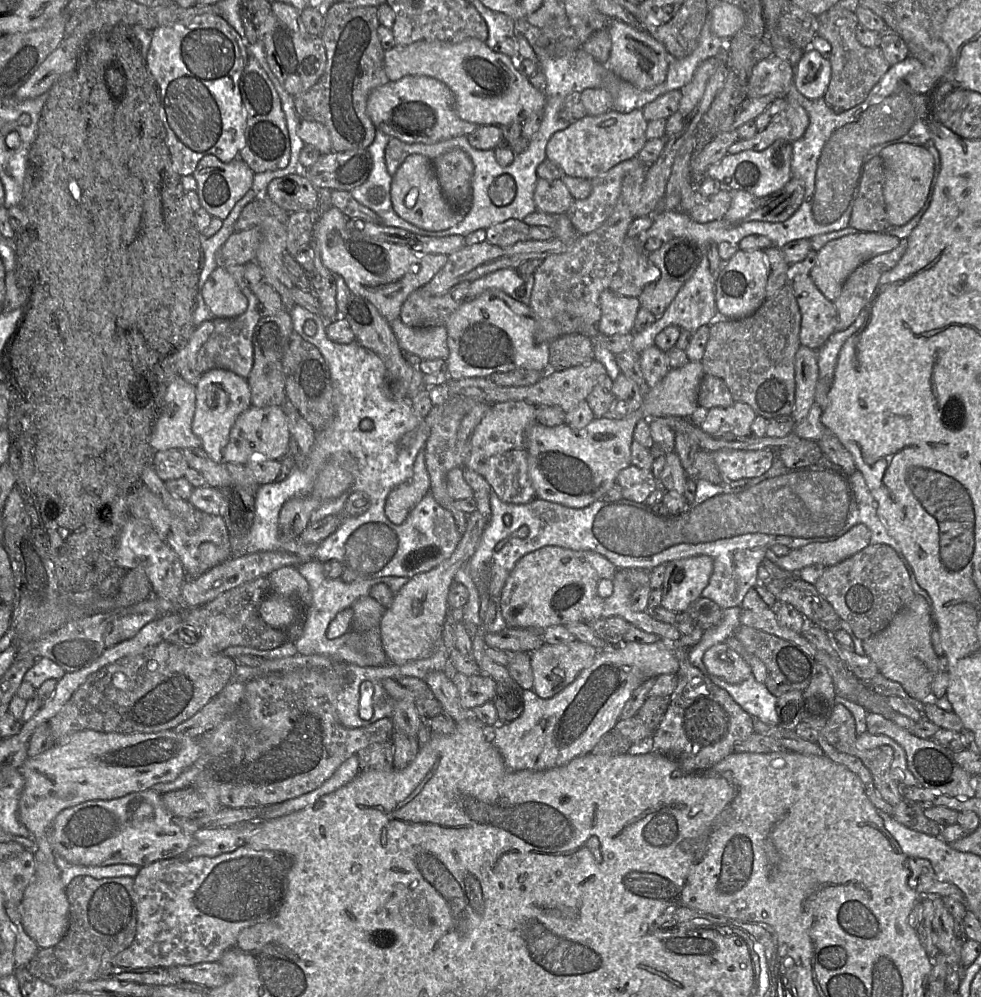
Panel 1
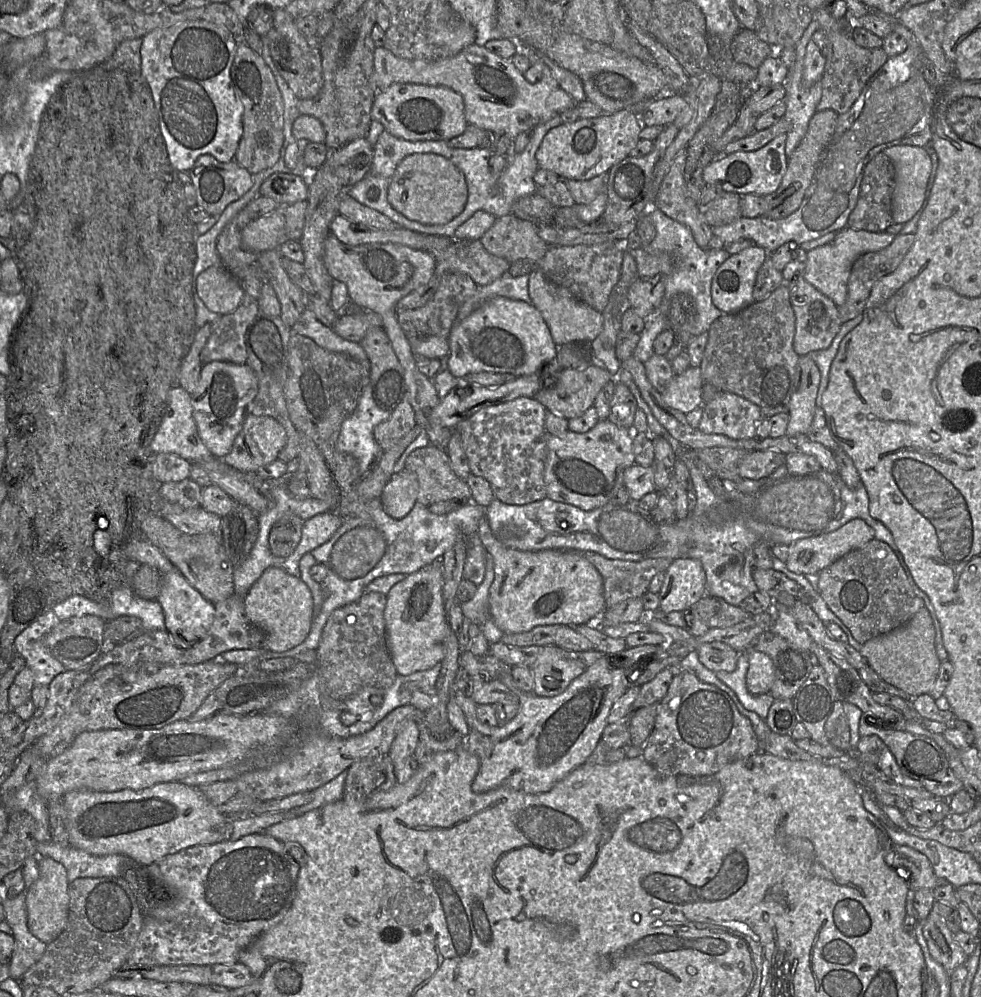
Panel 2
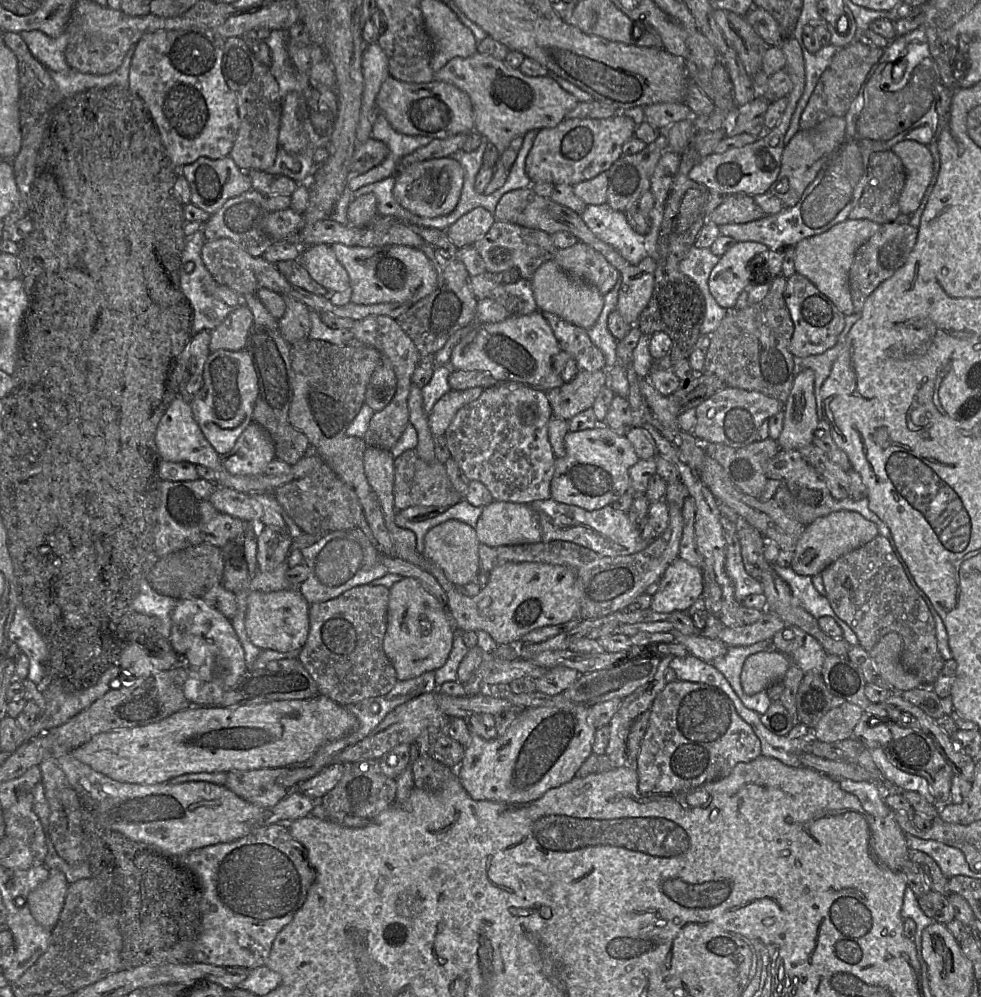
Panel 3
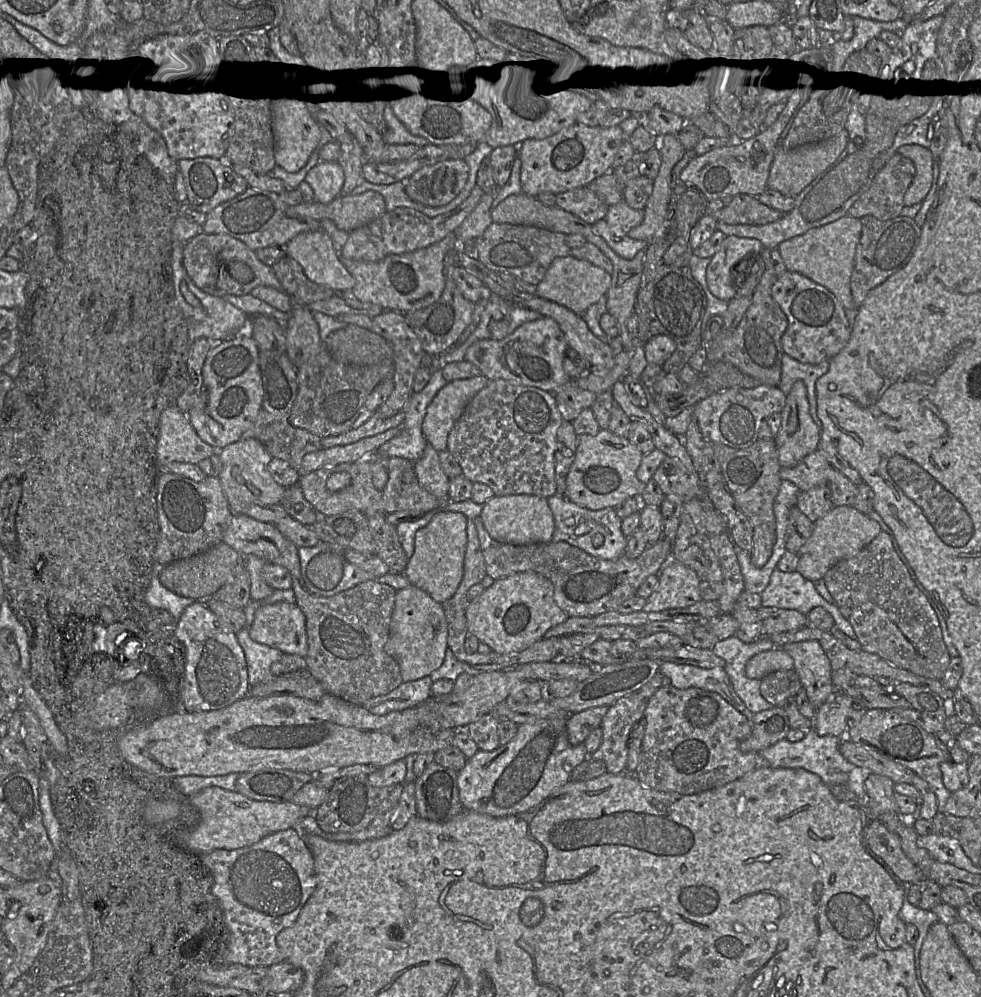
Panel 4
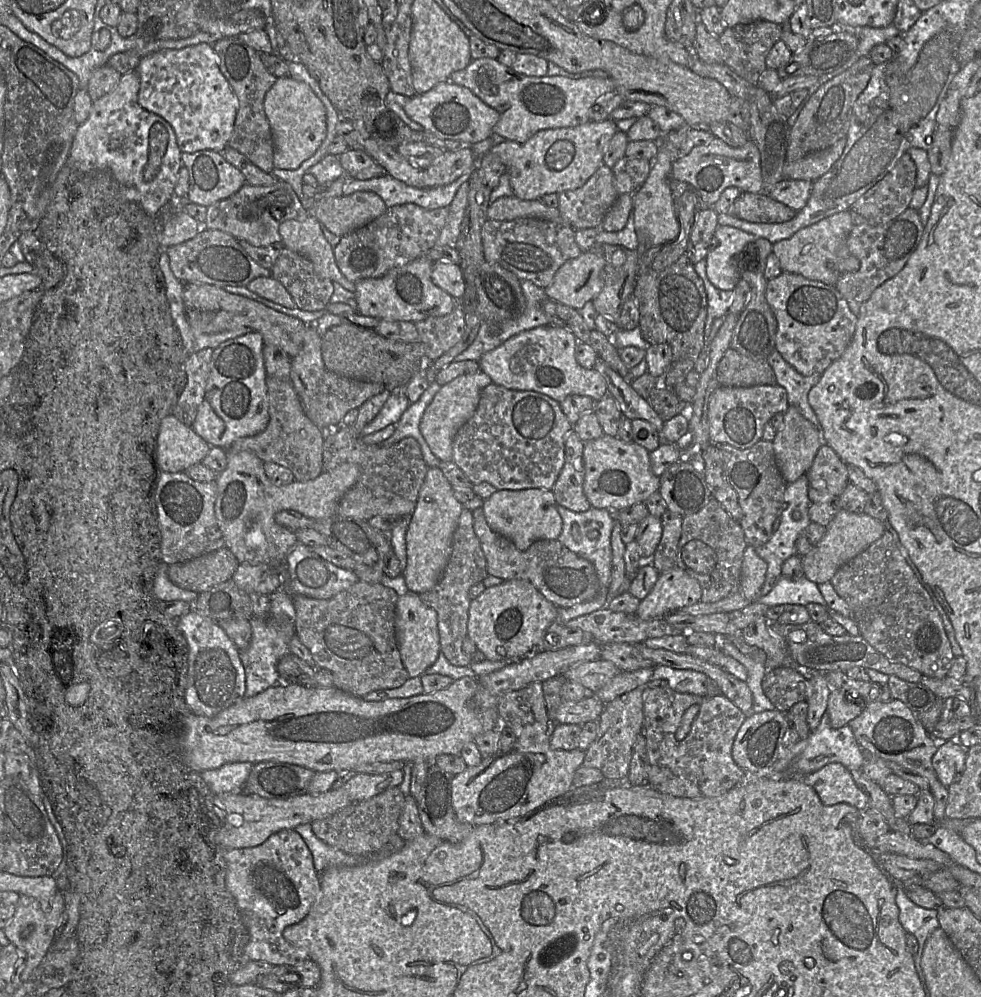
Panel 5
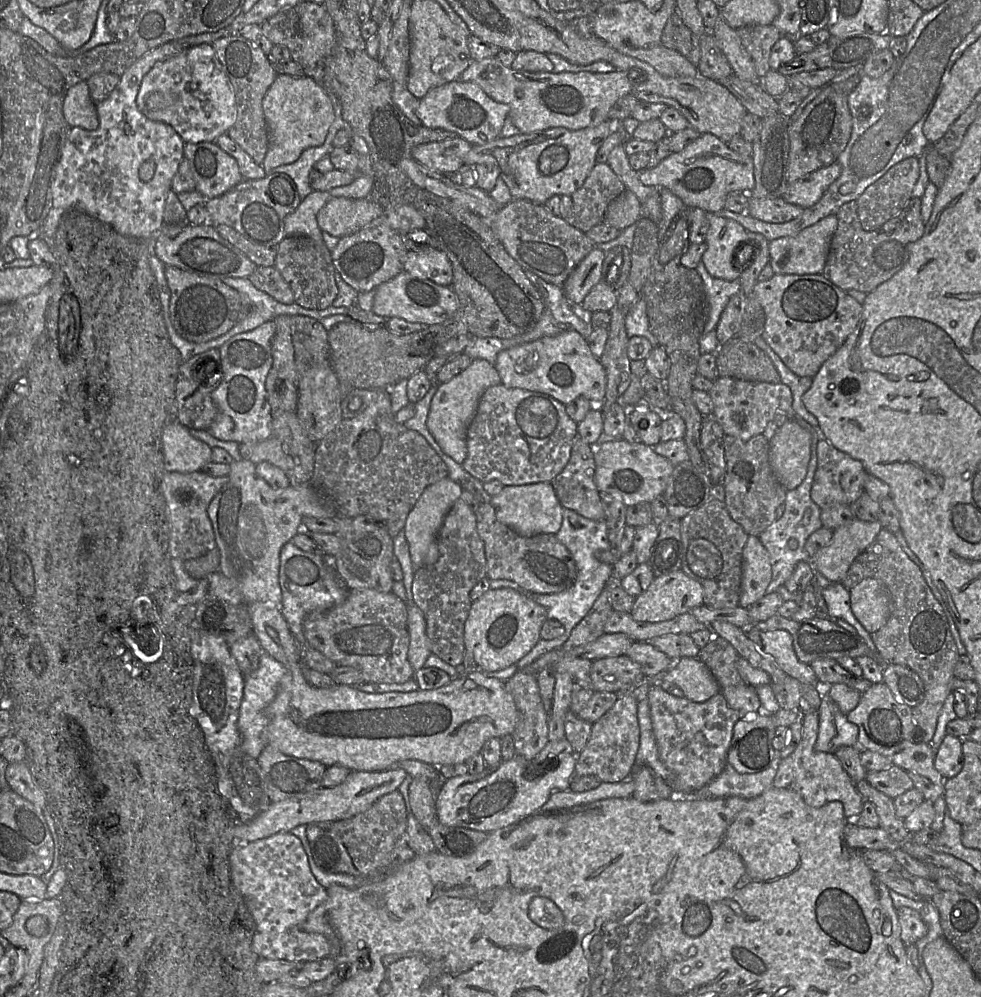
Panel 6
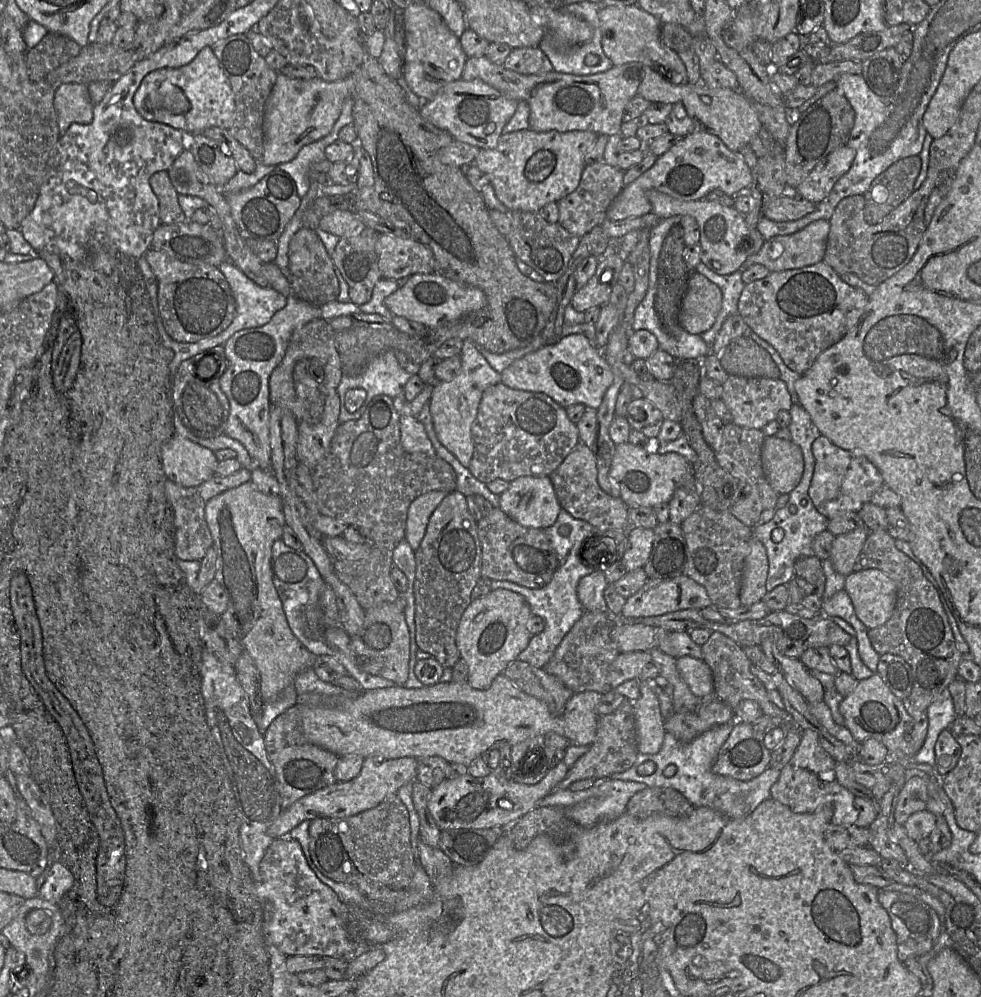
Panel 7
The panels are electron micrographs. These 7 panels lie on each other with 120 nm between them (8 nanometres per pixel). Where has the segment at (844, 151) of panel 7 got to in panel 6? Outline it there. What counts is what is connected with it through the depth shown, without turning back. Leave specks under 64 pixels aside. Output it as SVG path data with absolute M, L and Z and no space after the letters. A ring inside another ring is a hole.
M835 161L829 166L820 168L804 178L789 184L783 199L804 209L816 204L828 187L840 176L841 166Z

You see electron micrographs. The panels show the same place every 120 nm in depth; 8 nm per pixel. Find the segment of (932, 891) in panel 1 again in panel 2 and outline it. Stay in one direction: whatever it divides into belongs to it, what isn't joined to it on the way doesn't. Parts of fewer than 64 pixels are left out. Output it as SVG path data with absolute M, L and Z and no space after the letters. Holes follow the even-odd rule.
M893 843L891 850L885 856L885 863L901 878L907 882L909 879L912 892L922 888L934 890L938 886L949 883L936 876L932 864L924 854L909 846ZM900 867L908 874L901 873L898 869Z

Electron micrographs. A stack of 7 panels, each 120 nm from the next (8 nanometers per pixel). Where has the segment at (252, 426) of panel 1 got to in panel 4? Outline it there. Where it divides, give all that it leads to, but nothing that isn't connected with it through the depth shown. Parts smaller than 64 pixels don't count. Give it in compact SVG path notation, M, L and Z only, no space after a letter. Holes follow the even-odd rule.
M241 439L217 451L223 463L223 469L218 478L234 515L243 515L252 504L268 506L280 503L285 488L271 477L268 464L272 456L259 440Z

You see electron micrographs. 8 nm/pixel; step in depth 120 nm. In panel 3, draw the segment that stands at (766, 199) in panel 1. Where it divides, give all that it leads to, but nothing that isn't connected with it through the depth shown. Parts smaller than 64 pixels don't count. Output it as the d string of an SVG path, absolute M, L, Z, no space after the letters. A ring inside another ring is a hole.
M833 116L813 128L799 130L783 150L779 175L768 193L778 197L785 208L795 206L806 188L814 181L833 154L846 142L846 139L844 117Z

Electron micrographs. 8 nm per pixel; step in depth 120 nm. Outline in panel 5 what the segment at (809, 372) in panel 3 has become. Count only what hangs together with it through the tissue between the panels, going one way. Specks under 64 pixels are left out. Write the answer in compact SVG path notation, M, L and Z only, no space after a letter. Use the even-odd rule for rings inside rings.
M789 406L784 413L783 426L773 440L776 463L787 484L797 481L808 472L822 444L823 437L816 427L795 406Z

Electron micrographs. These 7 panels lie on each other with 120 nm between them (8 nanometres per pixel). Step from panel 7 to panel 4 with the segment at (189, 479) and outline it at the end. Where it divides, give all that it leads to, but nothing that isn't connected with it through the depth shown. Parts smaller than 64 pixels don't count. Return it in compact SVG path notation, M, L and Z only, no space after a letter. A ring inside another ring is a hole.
M176 405L166 408L160 420L157 458L162 466L172 463L199 464L218 452L204 442Z

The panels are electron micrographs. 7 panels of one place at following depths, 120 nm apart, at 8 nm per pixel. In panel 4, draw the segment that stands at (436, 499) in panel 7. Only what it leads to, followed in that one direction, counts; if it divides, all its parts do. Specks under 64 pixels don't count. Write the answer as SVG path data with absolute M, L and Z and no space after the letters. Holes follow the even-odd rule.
M427 443L422 456L414 462L419 484L439 500L449 499L450 479L439 462L439 452ZM437 509L431 521L415 534L414 553L408 559L404 576L442 604L455 594L463 578L466 546L467 517L460 512Z

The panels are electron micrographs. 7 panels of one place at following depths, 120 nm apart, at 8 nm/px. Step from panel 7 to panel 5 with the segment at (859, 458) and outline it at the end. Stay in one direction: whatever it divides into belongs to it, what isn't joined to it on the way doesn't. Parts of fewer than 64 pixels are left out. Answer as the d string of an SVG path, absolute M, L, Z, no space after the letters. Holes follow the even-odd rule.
M826 443L819 448L807 472L811 503L838 499L849 483L847 464Z

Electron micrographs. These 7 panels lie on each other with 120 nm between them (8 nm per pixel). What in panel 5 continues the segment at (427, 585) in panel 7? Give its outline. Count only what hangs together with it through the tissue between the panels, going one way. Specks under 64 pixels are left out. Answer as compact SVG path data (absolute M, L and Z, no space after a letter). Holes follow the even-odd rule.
M463 508L453 535L451 554L440 581L432 590L419 594L420 599L437 613L440 651L454 666L469 667L471 664L471 656L462 650L463 641L467 636L471 602L468 593L474 584L482 582L487 576L487 562L474 531L473 513Z

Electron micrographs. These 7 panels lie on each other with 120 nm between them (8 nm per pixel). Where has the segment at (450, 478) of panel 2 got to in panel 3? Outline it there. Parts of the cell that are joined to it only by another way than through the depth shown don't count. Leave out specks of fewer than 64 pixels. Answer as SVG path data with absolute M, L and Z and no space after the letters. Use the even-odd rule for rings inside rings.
M407 450L394 459L394 506L401 511L414 506L450 507L464 499L451 484L445 464L425 462L415 450Z

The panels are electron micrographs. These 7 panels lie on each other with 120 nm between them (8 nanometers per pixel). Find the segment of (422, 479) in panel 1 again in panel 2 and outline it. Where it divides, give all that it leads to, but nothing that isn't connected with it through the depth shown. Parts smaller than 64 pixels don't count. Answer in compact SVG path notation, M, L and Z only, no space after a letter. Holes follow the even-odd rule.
M402 470L395 473L385 486L381 502L388 515L402 519L417 503L418 480L415 474Z

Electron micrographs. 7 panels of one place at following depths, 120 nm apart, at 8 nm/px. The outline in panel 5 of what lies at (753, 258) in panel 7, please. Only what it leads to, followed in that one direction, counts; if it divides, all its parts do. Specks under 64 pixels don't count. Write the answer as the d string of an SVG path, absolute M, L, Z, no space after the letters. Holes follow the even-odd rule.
M839 212L799 230L788 239L775 243L772 253L777 256L783 272L799 274L809 280L835 286L843 273L857 271L860 267L859 260L850 254L847 247L851 229L850 212Z

